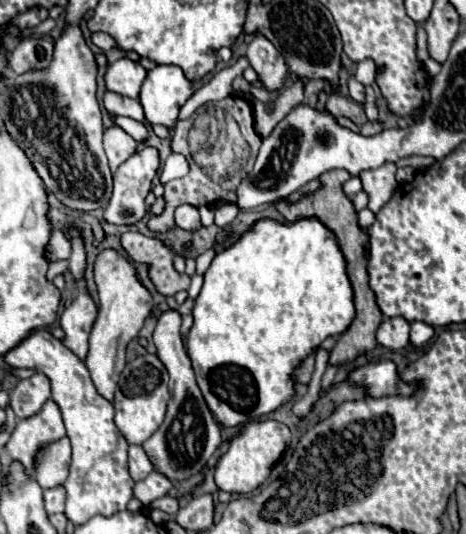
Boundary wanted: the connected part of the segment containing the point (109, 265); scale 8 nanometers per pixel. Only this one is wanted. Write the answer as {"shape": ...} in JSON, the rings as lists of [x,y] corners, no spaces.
{"shape":[[[105,250],[101,252],[101,256],[97,256],[95,282],[99,288],[99,314],[89,336],[89,352],[85,358],[85,366],[89,368],[97,392],[105,400],[113,402],[117,380],[125,368],[127,346],[139,334],[145,318],[151,312],[151,294],[139,284],[133,266],[125,258],[117,256],[113,250]]]}

